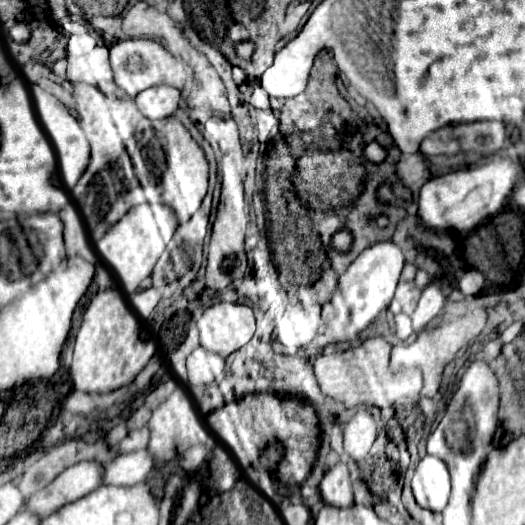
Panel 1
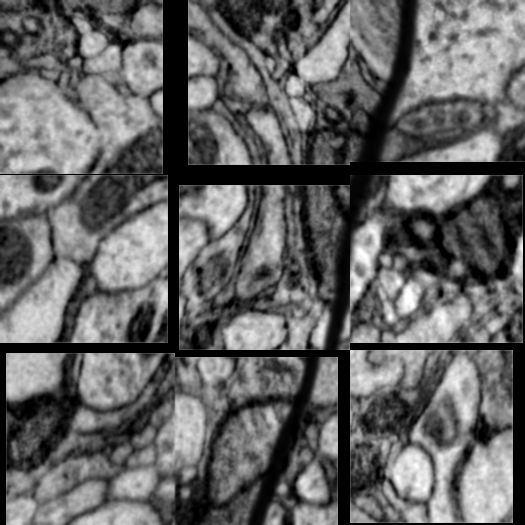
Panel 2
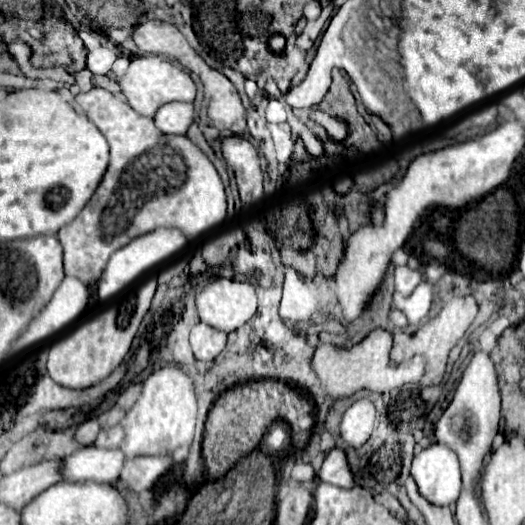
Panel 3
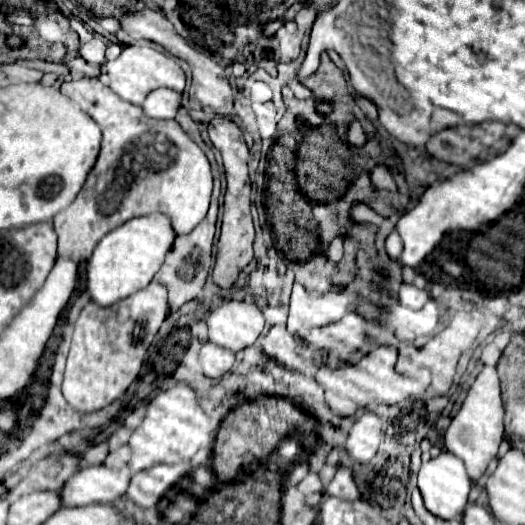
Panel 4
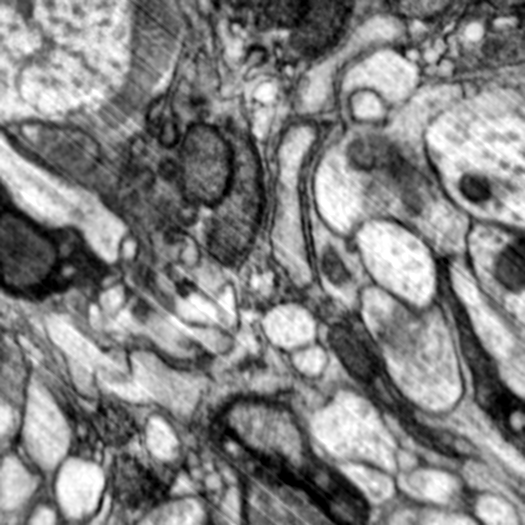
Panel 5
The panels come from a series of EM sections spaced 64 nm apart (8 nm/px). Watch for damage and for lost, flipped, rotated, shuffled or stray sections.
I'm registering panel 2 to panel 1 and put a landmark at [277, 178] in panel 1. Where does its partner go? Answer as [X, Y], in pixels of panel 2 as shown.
[318, 191]

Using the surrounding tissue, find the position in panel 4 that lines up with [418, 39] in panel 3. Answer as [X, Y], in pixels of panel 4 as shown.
[411, 27]

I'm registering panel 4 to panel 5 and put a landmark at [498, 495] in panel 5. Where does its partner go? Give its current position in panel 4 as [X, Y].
[26, 495]

